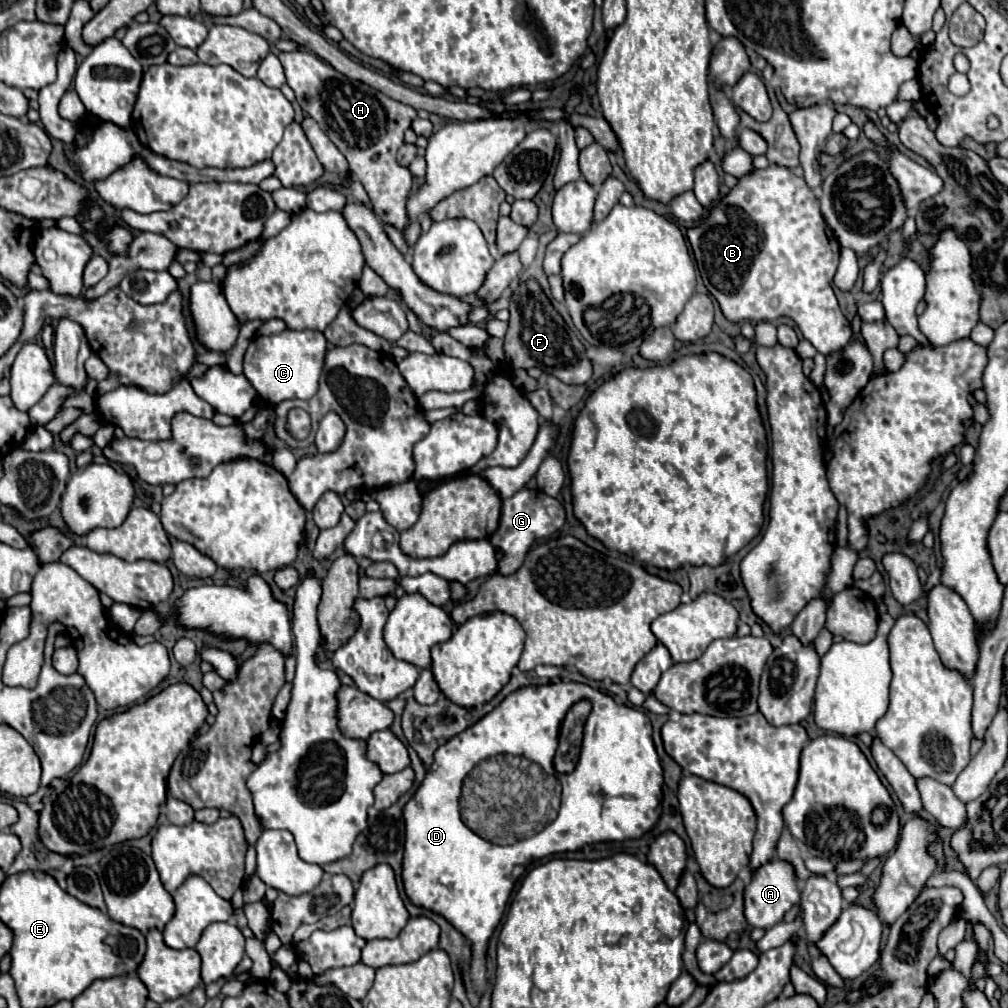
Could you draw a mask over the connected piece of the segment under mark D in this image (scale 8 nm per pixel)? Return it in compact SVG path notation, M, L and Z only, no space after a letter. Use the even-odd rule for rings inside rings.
M559 682L559 684L547 684L547 686L527 686L519 688L517 692L511 692L493 712L483 716L477 724L463 730L461 734L453 736L447 744L439 746L435 752L435 762L429 768L423 784L417 788L415 796L407 802L403 810L405 818L405 856L403 856L403 886L409 896L409 900L415 906L423 906L427 910L433 910L441 914L445 920L449 920L469 942L471 942L471 984L477 994L483 994L487 988L487 944L493 936L493 930L497 928L507 900L511 896L513 884L519 880L519 876L525 872L529 862L541 860L551 854L561 852L575 852L577 848L585 844L597 844L597 842L621 842L621 840L635 840L647 834L655 822L659 820L657 806L662 800L663 768L659 762L659 756L653 746L651 738L651 722L645 712L639 712L635 708L627 708L623 704L617 704L611 696L593 690L585 684L573 684L573 682ZM579 700L589 700L593 710L587 718L587 730L583 738L581 758L577 762L577 768L571 774L563 774L559 778L563 786L563 806L559 808L559 814L547 830L541 830L539 834L519 840L512 845L496 845L475 834L469 826L461 820L460 796L462 784L468 773L481 761L489 756L497 754L513 754L513 756L525 756L531 762L537 762L549 775L557 775L553 767L555 748L557 748L557 732L559 724L563 722L563 716L571 708L571 704Z

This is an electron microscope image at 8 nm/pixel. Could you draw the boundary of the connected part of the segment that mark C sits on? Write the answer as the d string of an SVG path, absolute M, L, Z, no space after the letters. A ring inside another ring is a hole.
M285 330L275 336L255 336L243 360L243 372L267 404L301 398L309 400L317 394L319 376L327 352L327 340L319 330Z

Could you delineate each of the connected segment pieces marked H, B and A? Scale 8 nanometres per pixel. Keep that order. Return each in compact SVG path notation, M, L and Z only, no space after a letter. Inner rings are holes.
M279 52L277 54L287 84L295 92L295 100L301 110L311 116L319 128L329 136L329 140L347 158L351 172L365 186L373 212L385 224L393 224L403 230L407 222L405 202L411 194L413 176L409 168L397 164L397 150L403 144L403 132L417 118L417 110L403 102L397 102L383 92L339 74L333 66L327 66L317 54L311 52Z
M771 164L765 170L755 170L741 178L739 184L711 210L711 214L687 232L687 238L703 284L715 296L729 322L759 324L779 316L791 318L799 326L803 338L825 356L843 350L853 338L851 324L841 312L831 288L841 246L819 212L819 200L807 188L805 180L791 174L791 170Z
M773 860L773 862L761 866L745 888L745 918L747 918L749 926L769 930L777 922L781 922L785 912L793 904L799 902L799 890L797 890L795 882L797 882L797 878L795 878L791 864L787 864L783 860Z

